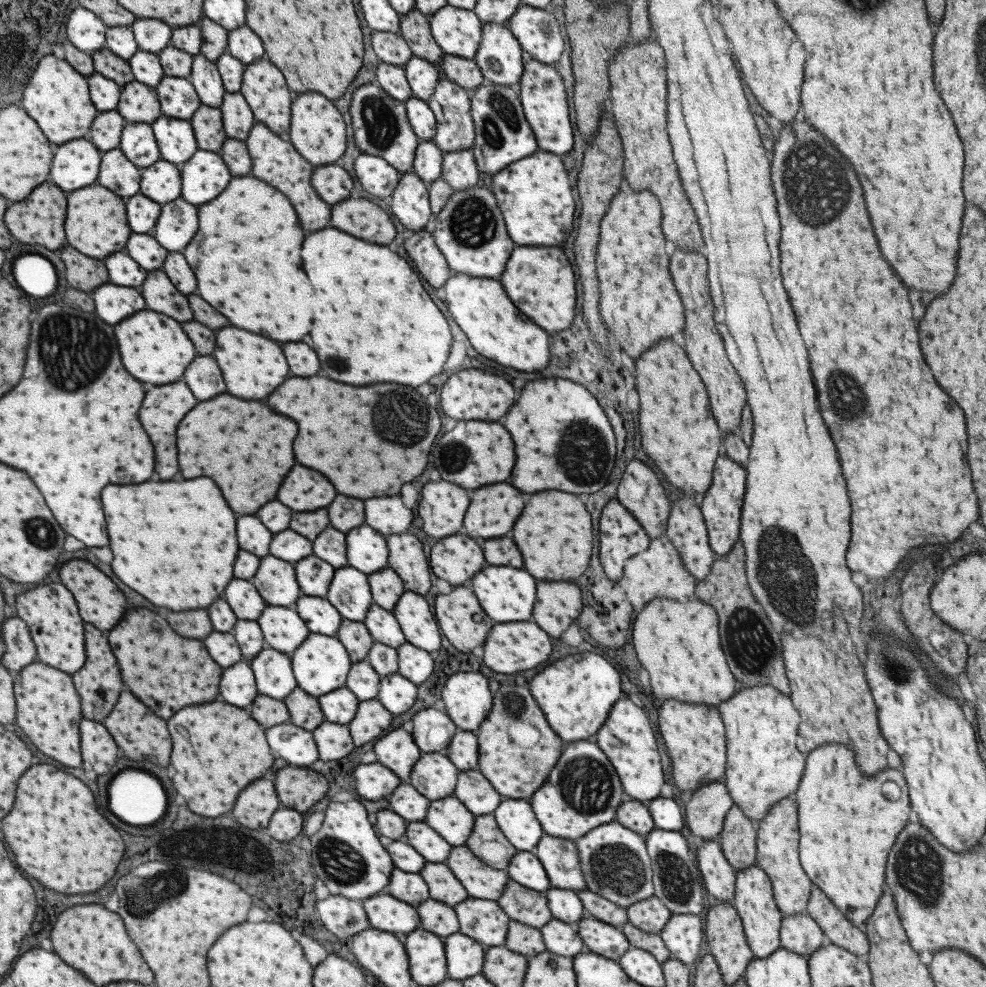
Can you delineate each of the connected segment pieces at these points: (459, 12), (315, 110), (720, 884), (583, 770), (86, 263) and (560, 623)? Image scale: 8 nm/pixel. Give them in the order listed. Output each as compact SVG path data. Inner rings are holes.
M445 5L428 16L431 36L445 55L471 60L476 53L482 22L472 10Z
M305 92L299 98L291 101L291 114L289 123L289 142L305 158L309 164L331 164L343 154L345 150L345 124L341 114L333 108L333 104L315 94L315 92Z
M703 839L696 853L697 868L703 886L719 902L731 902L734 893L735 869L721 852L717 839Z
M585 740L569 742L547 780L537 788L537 792L533 792L531 808L545 835L575 842L575 838L581 838L597 825L613 820L623 794L619 784L613 766L595 744ZM581 800L585 806L581 806Z
M69 246L61 250L59 258L65 264L65 280L71 288L87 292L107 282L107 274L101 260L91 260Z
M537 582L535 600L533 622L553 638L559 638L581 612L579 590L569 582Z

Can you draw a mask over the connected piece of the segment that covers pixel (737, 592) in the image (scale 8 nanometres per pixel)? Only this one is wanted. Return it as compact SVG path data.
M739 539L725 555L716 556L709 574L696 581L694 594L697 599L713 607L717 615L721 651L735 680L743 686L771 685L783 694L789 694L787 678L783 674L779 634L747 585L744 550Z

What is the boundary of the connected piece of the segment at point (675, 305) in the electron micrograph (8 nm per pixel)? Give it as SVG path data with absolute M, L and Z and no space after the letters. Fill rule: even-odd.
M618 189L609 210L599 224L597 278L599 278L599 316L613 332L627 356L637 358L659 338L681 332L683 306L667 272L667 254L659 228L661 212L657 198L649 192Z

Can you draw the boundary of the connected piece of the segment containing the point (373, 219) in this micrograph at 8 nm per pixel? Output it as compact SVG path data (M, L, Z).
M361 198L331 206L329 226L375 244L389 244L395 236L395 228L387 214L376 204Z

